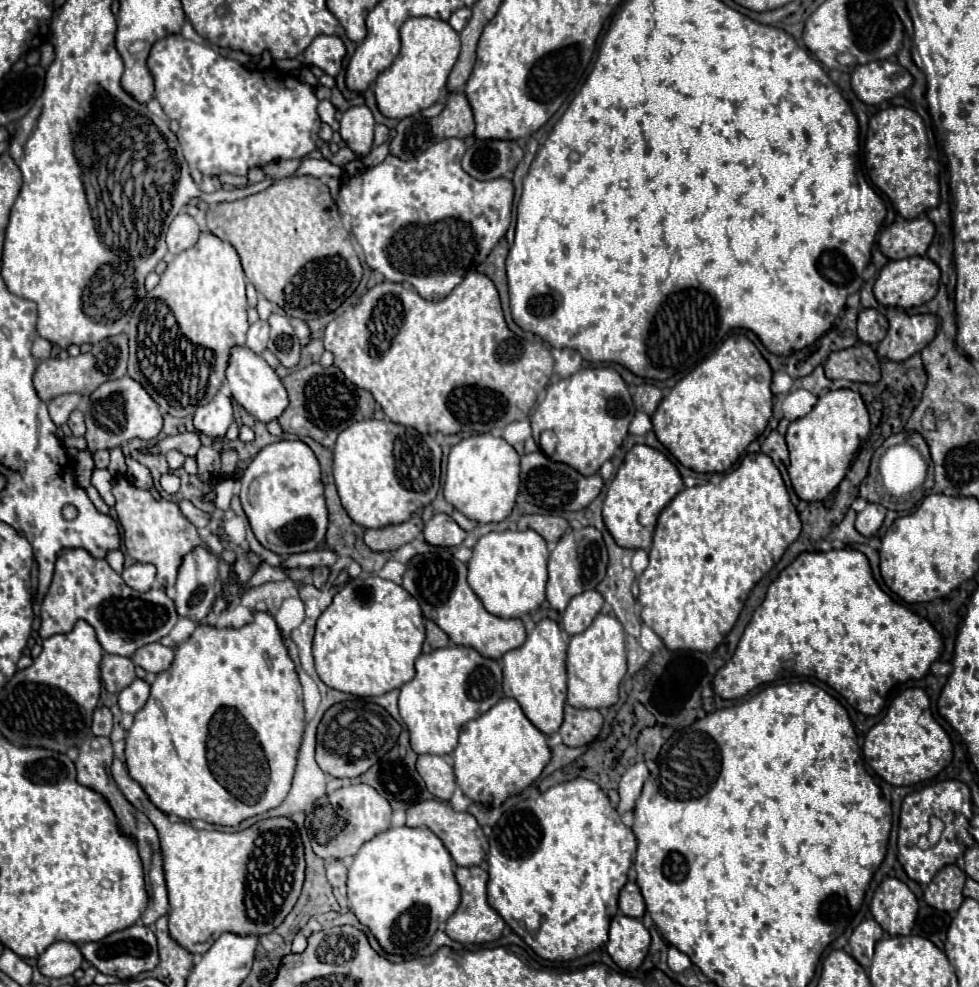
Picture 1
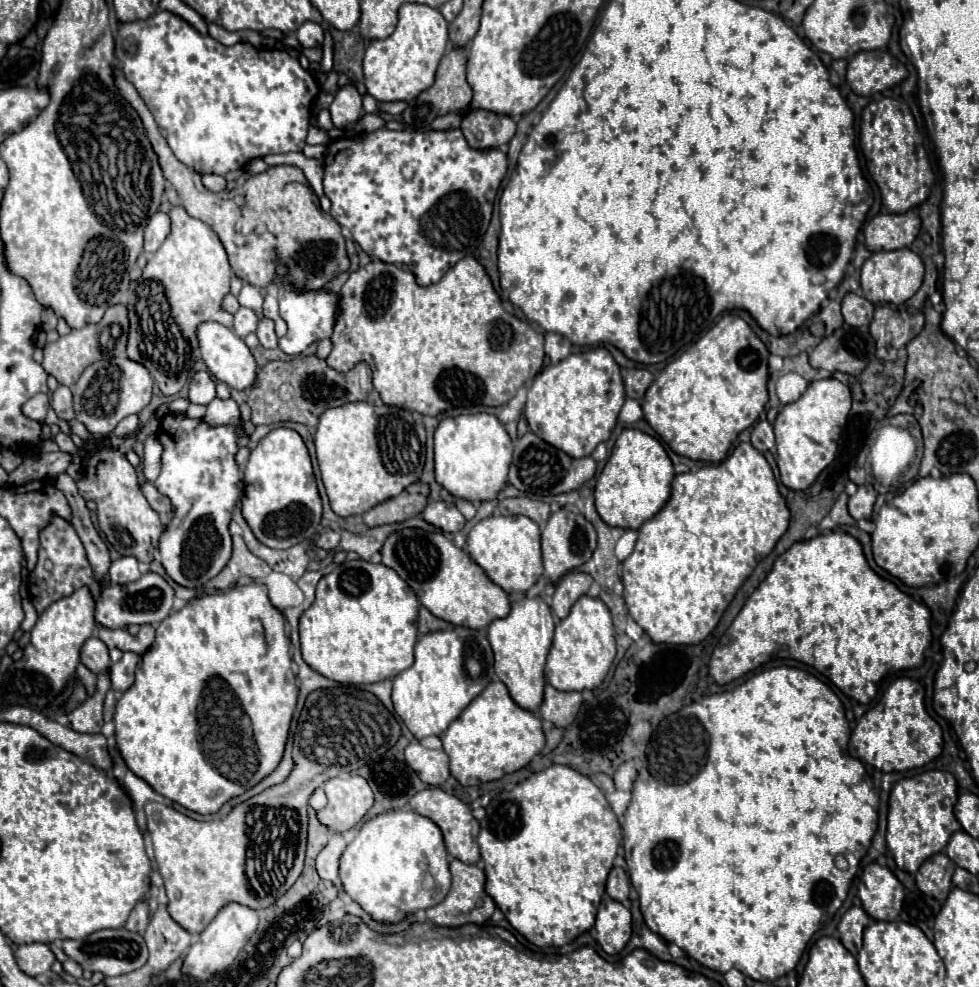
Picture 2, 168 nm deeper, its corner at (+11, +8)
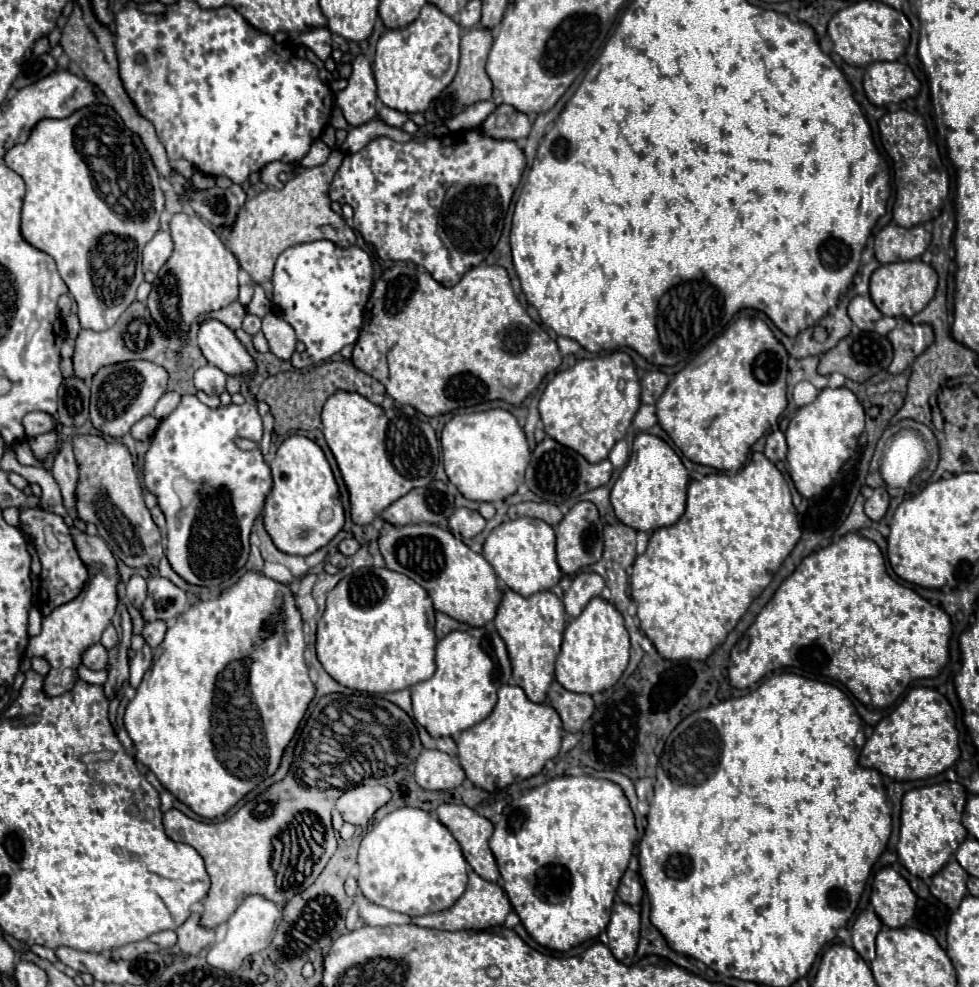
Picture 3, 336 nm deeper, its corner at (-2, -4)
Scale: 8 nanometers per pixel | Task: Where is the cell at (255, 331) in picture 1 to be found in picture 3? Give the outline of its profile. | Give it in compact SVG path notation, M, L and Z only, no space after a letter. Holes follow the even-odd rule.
M245 314L245 318L243 318L243 330L247 332L247 334L251 334L251 336L255 336L259 330L261 330L261 318L259 316L253 316L253 314Z

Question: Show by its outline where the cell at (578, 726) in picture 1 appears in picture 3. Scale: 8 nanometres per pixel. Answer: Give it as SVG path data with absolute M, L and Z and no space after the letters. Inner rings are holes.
M553 680L549 692L547 692L547 702L557 708L563 728L567 732L579 732L581 726L591 718L593 714L593 698L589 694L575 694L565 690L557 680Z

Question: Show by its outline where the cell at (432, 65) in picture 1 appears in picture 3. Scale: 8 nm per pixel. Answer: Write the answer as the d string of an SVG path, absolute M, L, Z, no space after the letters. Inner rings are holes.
M425 4L419 18L409 26L385 30L377 42L372 65L381 102L405 114L425 112L431 100L449 86L457 72L459 40L461 28L433 4Z

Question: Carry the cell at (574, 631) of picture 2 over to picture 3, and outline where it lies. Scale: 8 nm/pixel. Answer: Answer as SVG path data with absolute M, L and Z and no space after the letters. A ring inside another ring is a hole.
M595 596L585 610L573 618L563 632L561 652L557 656L555 678L563 688L579 694L595 694L611 688L629 662L629 634L621 612L607 600Z

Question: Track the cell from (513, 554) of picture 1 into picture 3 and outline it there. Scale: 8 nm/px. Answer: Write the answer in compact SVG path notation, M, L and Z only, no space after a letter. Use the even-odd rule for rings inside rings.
M521 516L493 528L483 544L483 556L497 576L513 588L513 592L521 592L521 596L551 590L563 576L555 558L555 532L547 522L537 518Z

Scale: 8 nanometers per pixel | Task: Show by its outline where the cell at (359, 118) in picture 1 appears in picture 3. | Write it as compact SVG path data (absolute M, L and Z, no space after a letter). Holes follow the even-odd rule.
M365 56L351 60L351 76L347 86L337 92L337 104L351 126L361 126L377 114L377 88L371 64Z

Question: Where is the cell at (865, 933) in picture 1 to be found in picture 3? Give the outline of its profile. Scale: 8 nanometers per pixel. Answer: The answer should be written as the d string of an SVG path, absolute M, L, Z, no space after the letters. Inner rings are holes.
M871 910L861 912L851 928L853 948L861 954L865 962L871 962L875 958L875 936L879 930L881 930L881 920Z

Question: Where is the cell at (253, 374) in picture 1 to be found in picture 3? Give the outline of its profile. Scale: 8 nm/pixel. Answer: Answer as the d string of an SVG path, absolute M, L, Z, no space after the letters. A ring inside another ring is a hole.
M205 318L199 324L197 340L207 362L217 364L217 368L221 368L223 372L233 376L255 372L253 358L237 340L235 332L229 330L223 322L215 318Z

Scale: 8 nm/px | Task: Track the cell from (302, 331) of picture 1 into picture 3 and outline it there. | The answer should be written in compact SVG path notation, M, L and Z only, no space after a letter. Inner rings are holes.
M315 240L297 244L279 254L273 270L273 304L281 318L305 344L305 352L295 352L291 362L295 368L307 368L337 354L347 344L355 344L361 324L363 308L373 288L373 264L359 246L339 248L329 240Z

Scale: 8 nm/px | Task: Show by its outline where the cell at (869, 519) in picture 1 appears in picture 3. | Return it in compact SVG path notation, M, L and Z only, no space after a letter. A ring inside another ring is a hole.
M875 488L873 496L865 502L865 514L873 520L879 522L889 508L889 494L885 488Z

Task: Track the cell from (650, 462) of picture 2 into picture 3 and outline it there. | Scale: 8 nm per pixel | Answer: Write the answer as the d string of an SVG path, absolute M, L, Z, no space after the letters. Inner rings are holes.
M641 432L635 436L627 466L611 488L611 504L623 524L629 524L635 530L651 532L655 528L675 524L681 518L685 512L687 484L687 470L673 448L665 440Z

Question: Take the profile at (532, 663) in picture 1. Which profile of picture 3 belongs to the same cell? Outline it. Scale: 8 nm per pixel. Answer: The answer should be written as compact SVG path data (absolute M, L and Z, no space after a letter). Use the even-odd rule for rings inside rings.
M503 590L493 622L507 644L507 652L513 664L513 680L519 680L517 684L525 688L525 694L531 700L543 702L555 676L555 660L561 650L561 636L567 624L567 612L561 598L551 590L537 592L527 598L513 590Z

